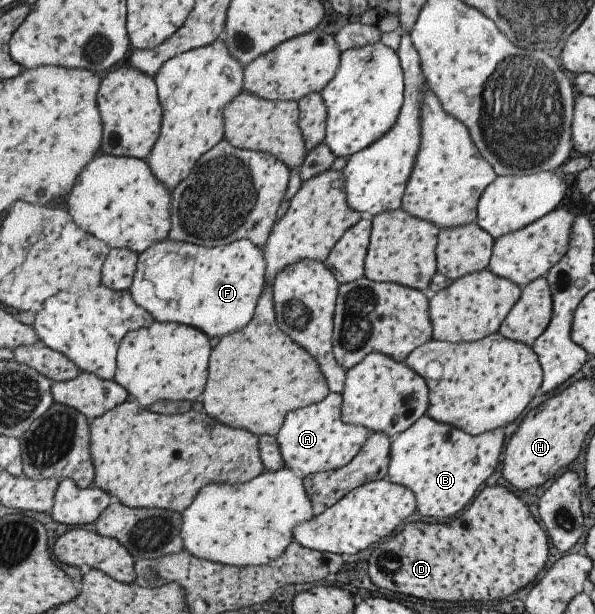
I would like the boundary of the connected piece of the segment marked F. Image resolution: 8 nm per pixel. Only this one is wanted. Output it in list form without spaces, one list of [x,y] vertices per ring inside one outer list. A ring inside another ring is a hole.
[[[169,238],[154,243],[139,255],[129,293],[132,300],[158,322],[175,322],[200,329],[208,338],[225,337],[243,329],[254,317],[254,311],[265,287],[265,266],[262,249],[248,239],[229,245],[203,247]]]

